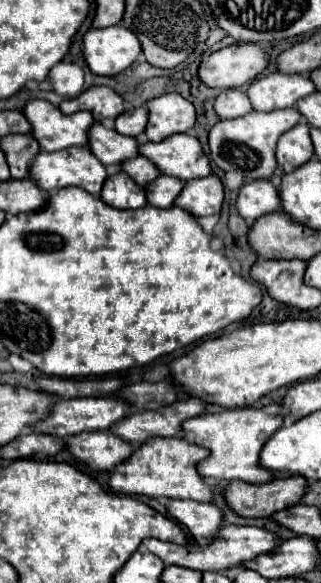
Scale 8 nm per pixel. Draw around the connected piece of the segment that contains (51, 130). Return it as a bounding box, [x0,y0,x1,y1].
[23,100,93,152]

